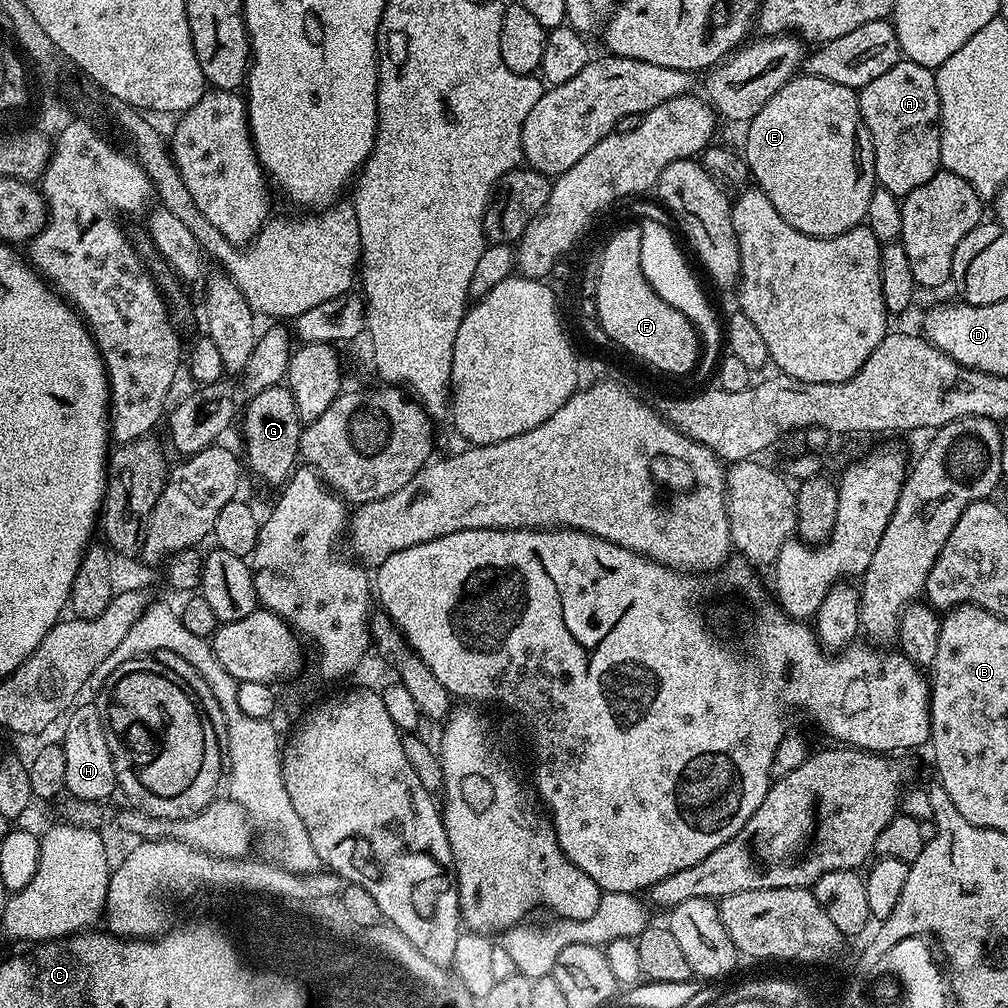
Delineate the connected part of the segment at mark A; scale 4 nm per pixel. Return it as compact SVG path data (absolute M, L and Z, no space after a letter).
M900 59L886 74L859 89L860 113L874 146L877 185L901 198L941 171L940 99L936 73L913 60Z

